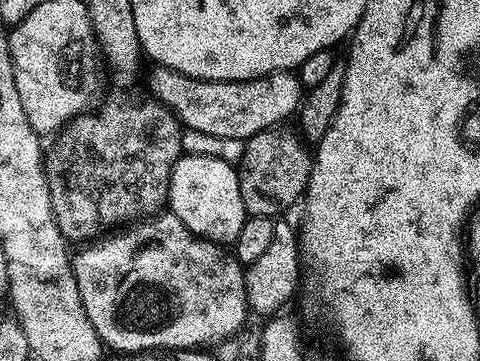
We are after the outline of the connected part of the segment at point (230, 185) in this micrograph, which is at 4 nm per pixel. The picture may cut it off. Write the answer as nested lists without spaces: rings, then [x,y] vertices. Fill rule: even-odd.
[[[184,154],[178,159],[170,176],[167,205],[190,232],[207,242],[235,243],[246,217],[237,167],[226,160],[214,160],[214,156]]]

